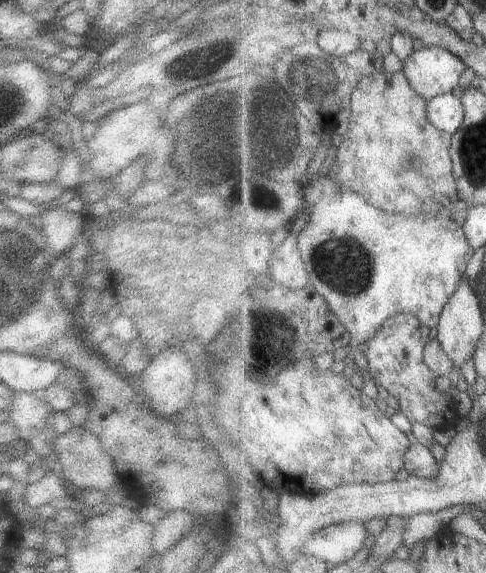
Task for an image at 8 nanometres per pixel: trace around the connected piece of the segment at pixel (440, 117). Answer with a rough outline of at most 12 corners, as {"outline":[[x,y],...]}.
{"outline":[[459,92],[427,102],[427,117],[454,134],[463,125],[465,108]]}

